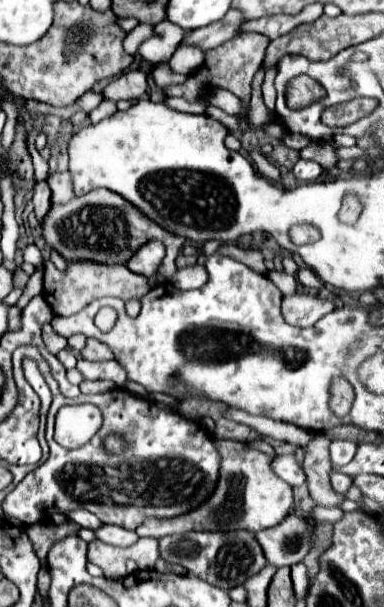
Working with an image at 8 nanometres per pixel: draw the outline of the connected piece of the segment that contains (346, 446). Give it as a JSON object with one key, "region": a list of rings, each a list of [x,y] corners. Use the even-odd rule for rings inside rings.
{"region":[[[333,441],[331,443],[331,457],[347,457],[347,463],[353,459],[357,445],[353,441]]]}

